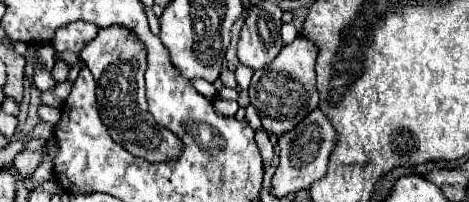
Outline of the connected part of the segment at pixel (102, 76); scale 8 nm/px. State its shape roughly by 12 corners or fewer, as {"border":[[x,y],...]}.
{"border":[[127,27],[81,51],[101,121],[129,153],[165,163],[181,139],[145,101],[147,55]]}

